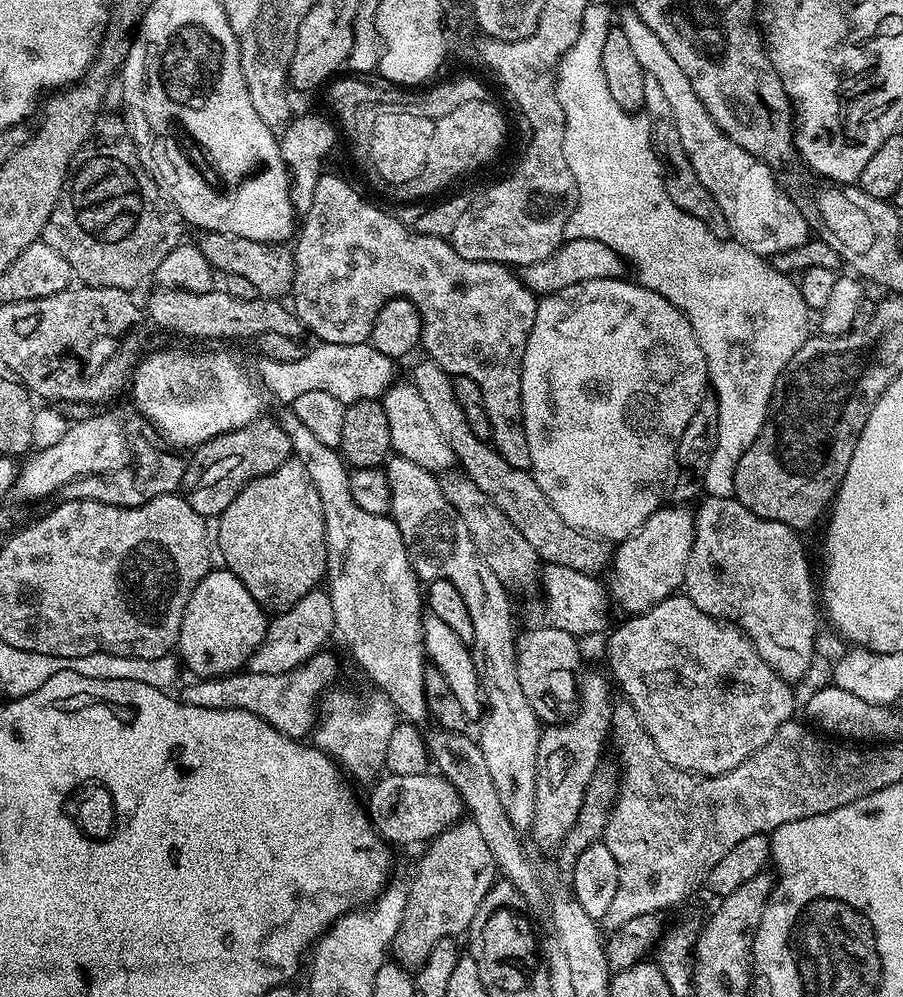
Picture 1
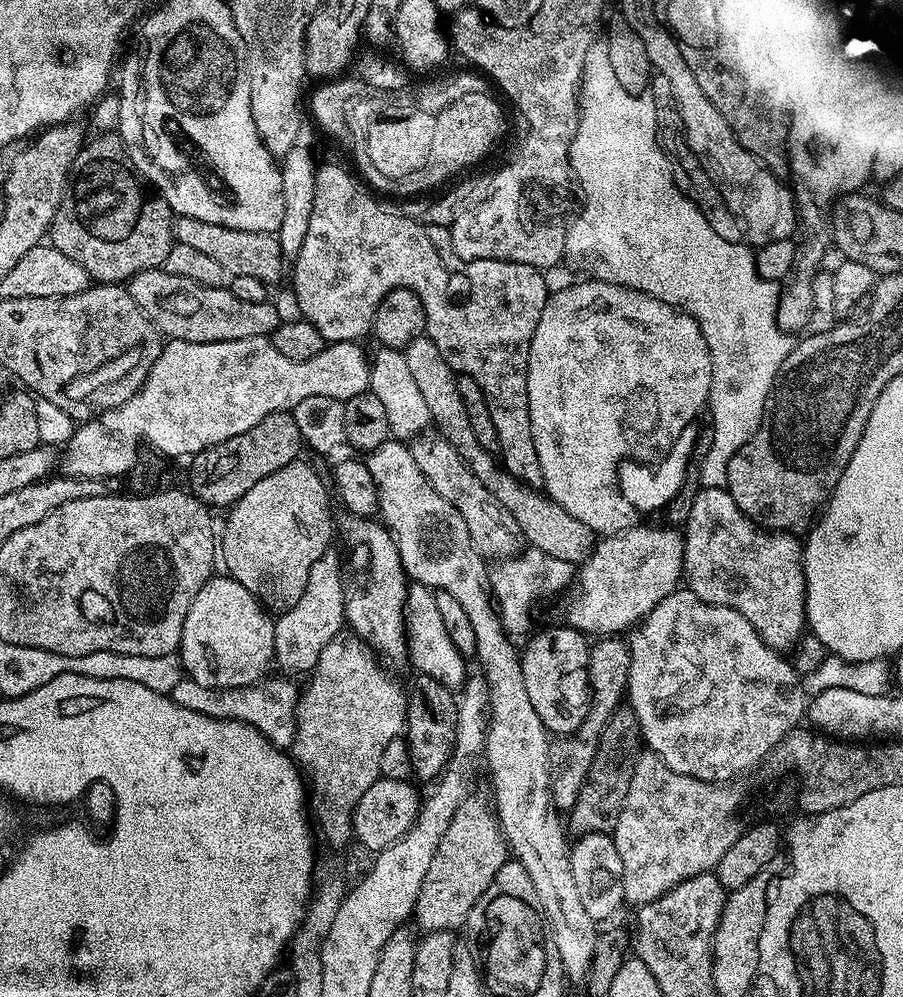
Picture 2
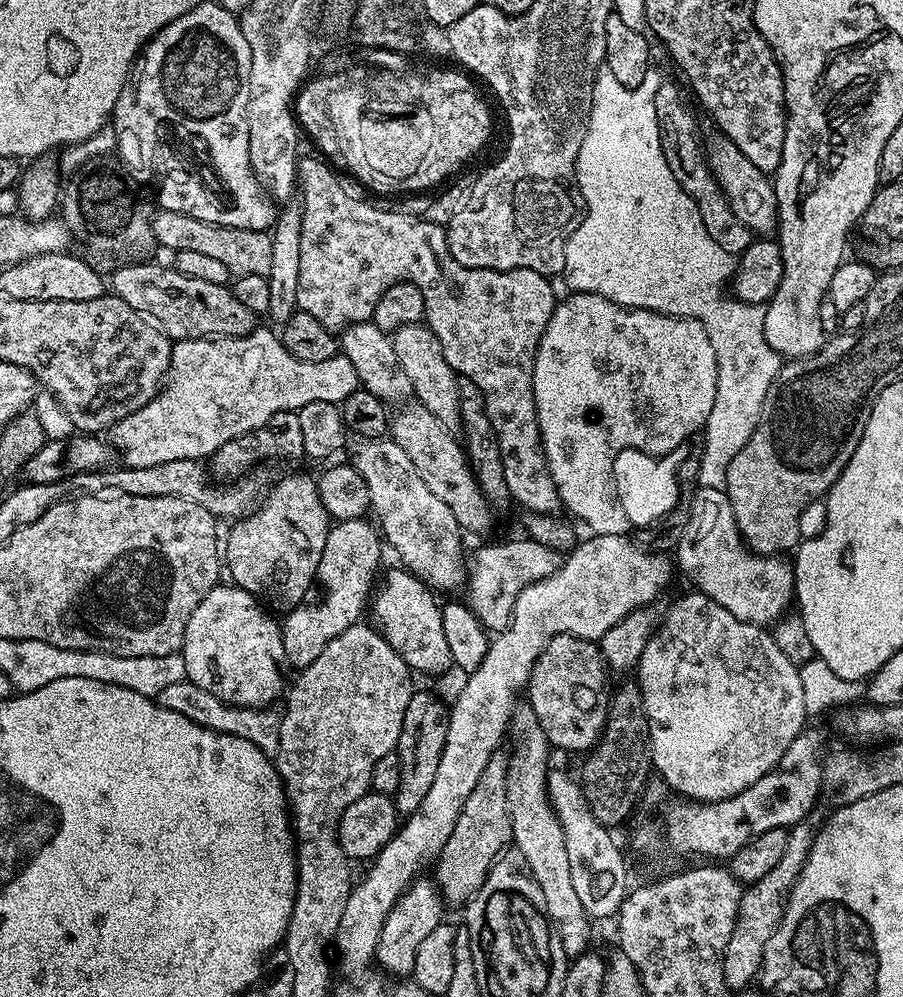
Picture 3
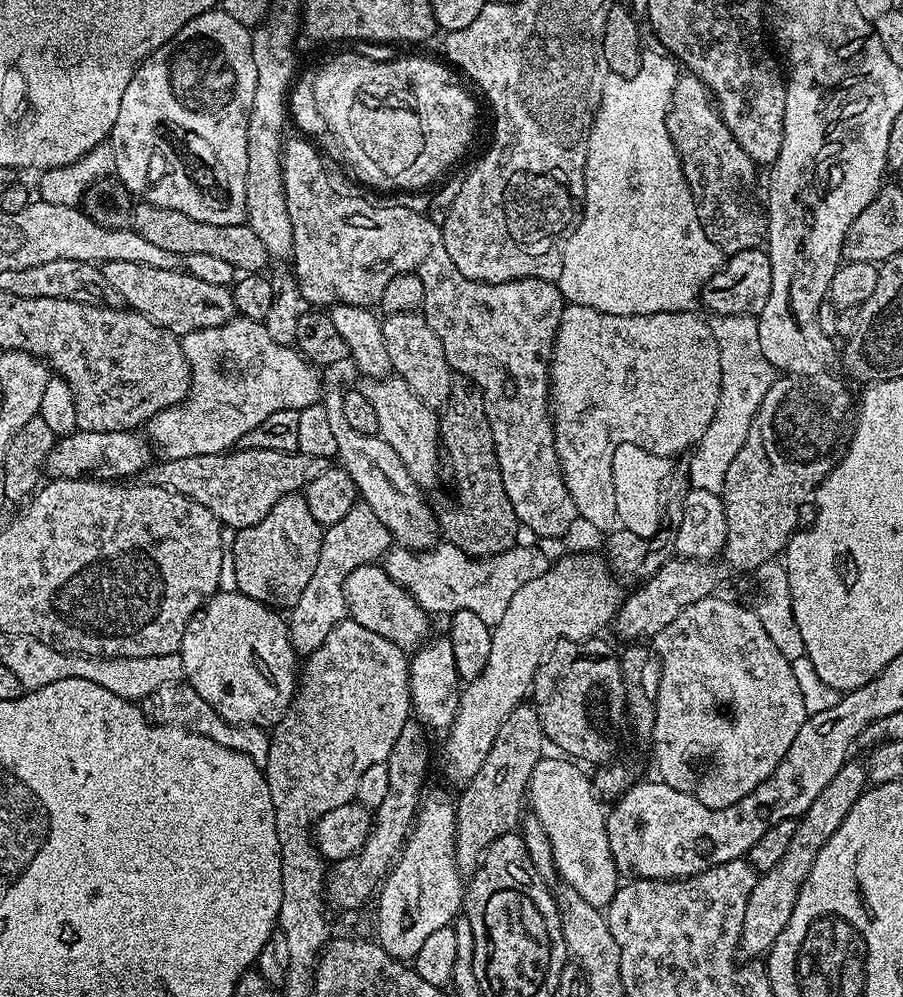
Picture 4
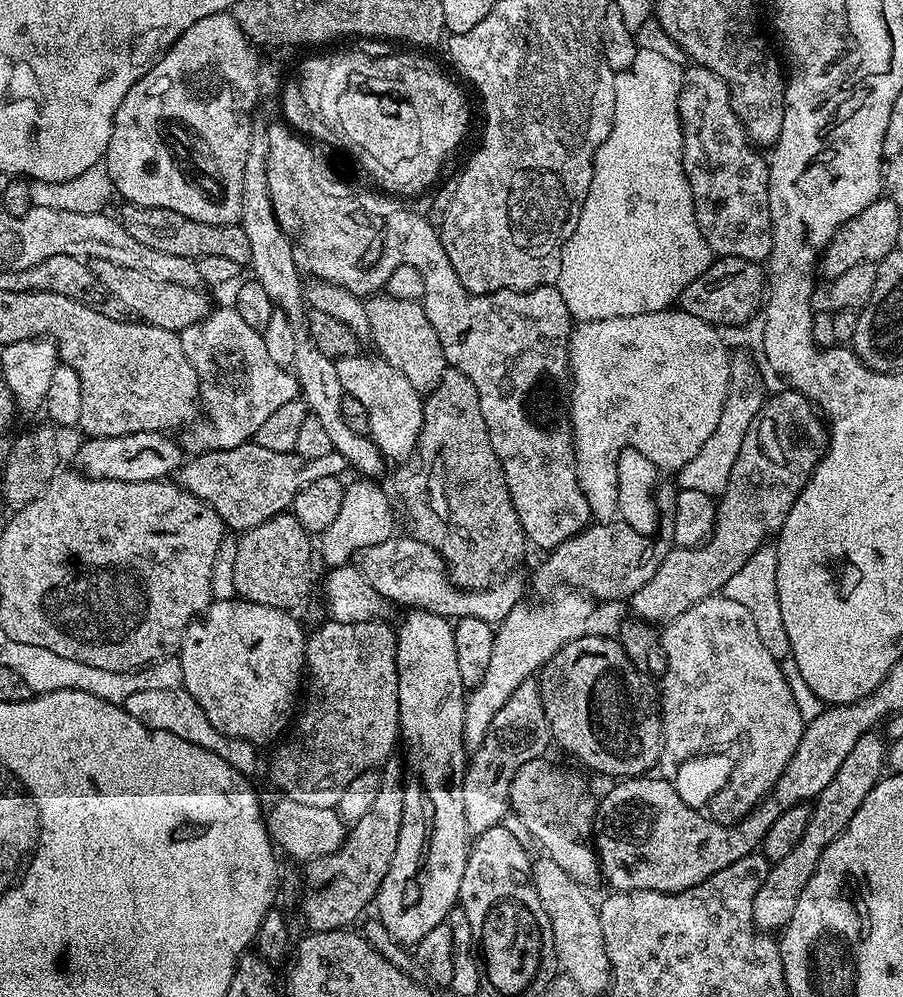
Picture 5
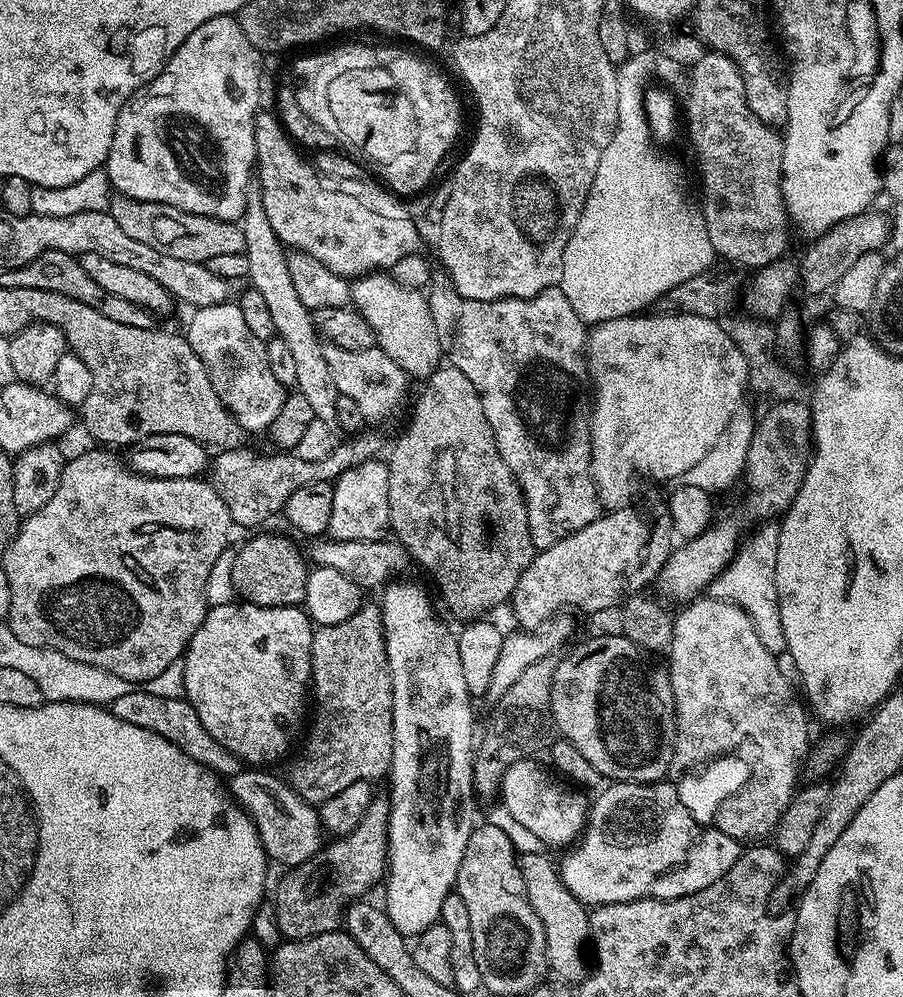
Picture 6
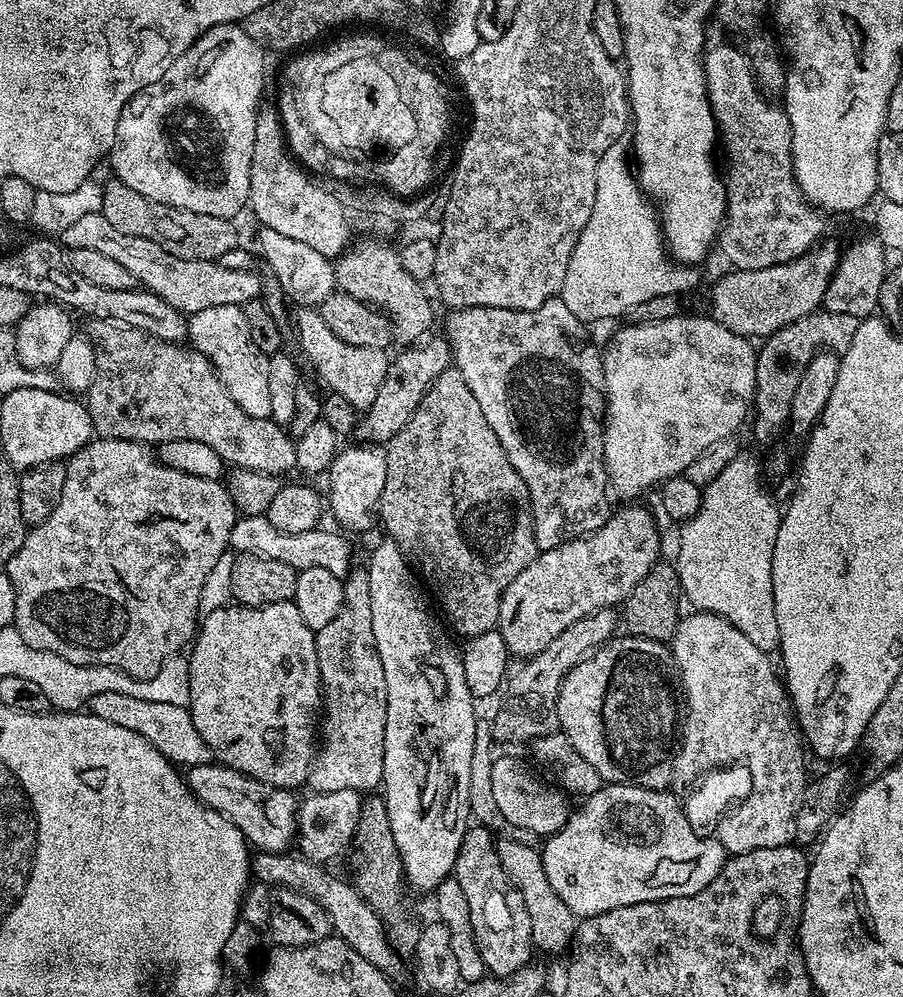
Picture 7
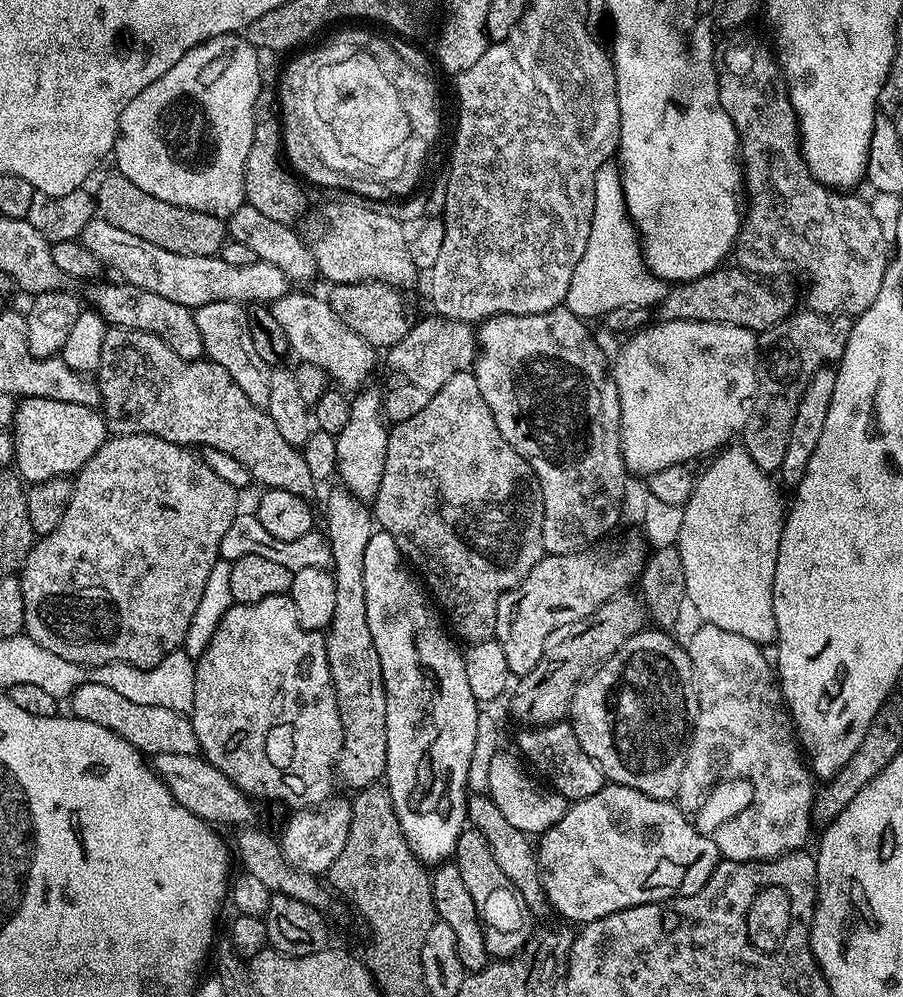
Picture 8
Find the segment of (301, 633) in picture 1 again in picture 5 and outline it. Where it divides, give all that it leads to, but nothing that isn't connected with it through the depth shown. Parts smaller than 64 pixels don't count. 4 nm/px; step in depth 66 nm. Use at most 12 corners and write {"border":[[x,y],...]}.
{"border":[[372,478],[344,489],[318,536],[329,569],[394,534],[388,496]]}

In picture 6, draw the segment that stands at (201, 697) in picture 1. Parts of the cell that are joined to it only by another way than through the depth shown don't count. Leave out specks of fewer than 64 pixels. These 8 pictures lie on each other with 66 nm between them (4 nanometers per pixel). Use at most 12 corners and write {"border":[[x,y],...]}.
{"border":[[146,690],[114,698],[110,710],[177,744],[221,778],[242,770],[186,698]]}

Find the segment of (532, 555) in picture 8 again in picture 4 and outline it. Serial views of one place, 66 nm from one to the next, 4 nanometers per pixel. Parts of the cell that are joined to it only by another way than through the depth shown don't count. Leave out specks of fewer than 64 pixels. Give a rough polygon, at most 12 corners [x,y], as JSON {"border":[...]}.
{"border":[[453,375],[439,417],[460,512],[473,558],[517,547],[480,387]]}

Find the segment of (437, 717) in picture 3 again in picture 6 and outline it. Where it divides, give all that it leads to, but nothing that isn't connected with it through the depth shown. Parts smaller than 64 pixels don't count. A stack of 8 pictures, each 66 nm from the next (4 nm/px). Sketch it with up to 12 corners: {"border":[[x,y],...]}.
{"border":[[392,801],[283,873],[284,940],[337,931],[385,879]]}

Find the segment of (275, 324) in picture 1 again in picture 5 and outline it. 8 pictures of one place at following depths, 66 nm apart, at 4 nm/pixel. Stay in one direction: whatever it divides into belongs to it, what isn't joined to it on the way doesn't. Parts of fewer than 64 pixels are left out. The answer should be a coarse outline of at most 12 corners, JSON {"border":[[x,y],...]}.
{"border":[[91,261],[92,273],[133,317],[181,332],[204,320],[207,291]]}

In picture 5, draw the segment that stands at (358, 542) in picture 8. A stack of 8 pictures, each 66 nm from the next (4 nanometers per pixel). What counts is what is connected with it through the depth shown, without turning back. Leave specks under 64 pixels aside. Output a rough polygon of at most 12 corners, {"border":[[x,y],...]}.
{"border":[[396,634],[306,640],[271,787],[335,808],[400,740]]}

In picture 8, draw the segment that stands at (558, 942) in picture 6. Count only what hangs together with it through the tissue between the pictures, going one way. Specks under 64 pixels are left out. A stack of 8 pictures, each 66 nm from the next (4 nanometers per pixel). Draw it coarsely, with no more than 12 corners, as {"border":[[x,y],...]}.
{"border":[[468,797],[469,825],[533,917],[549,911],[534,844],[492,804]]}

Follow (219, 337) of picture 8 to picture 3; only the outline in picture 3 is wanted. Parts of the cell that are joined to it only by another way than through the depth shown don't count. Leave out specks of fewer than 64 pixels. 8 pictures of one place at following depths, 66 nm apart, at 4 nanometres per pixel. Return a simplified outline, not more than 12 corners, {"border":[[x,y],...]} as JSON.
{"border":[[275,331],[177,340],[110,429],[130,468],[203,461],[274,414],[357,391]]}

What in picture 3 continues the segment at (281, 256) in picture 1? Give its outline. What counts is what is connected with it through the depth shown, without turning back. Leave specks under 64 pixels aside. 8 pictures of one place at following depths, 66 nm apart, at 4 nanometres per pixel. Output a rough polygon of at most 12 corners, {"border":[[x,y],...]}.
{"border":[[160,210],[153,238],[172,254],[223,262],[233,277],[270,274],[267,231]]}

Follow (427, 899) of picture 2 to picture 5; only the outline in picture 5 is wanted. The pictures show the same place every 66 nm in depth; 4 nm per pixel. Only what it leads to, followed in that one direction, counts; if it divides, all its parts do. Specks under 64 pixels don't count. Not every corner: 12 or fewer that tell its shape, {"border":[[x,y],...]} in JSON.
{"border":[[522,682],[467,761],[469,833],[503,824],[514,776],[552,743]]}

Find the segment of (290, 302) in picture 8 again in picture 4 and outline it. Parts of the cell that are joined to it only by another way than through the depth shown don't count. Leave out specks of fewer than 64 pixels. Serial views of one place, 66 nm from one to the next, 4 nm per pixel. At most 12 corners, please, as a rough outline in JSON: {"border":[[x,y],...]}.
{"border":[[401,376],[364,378],[378,434],[416,483],[440,476],[440,417]]}

